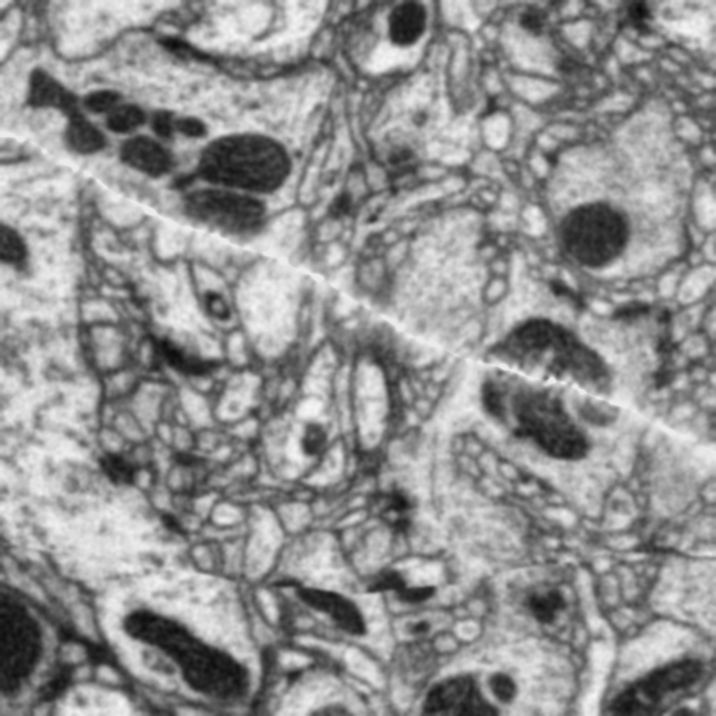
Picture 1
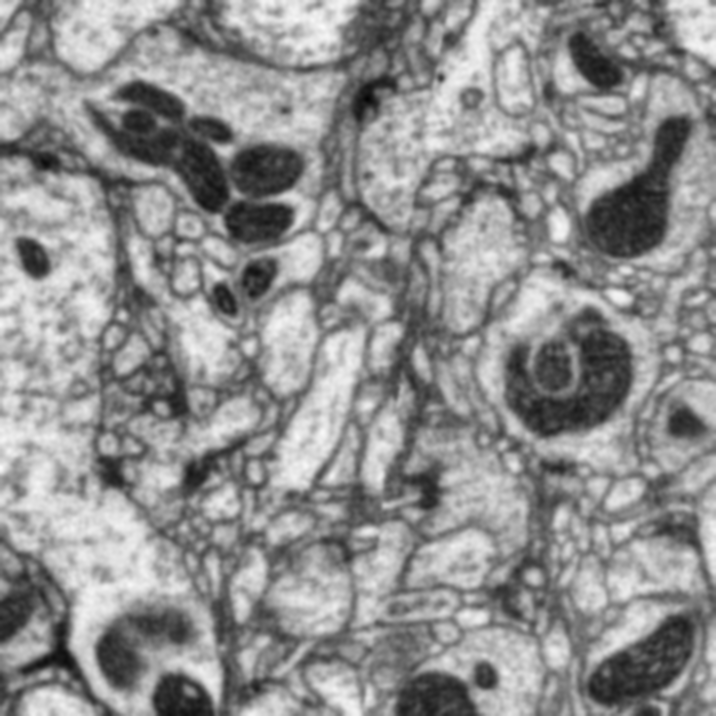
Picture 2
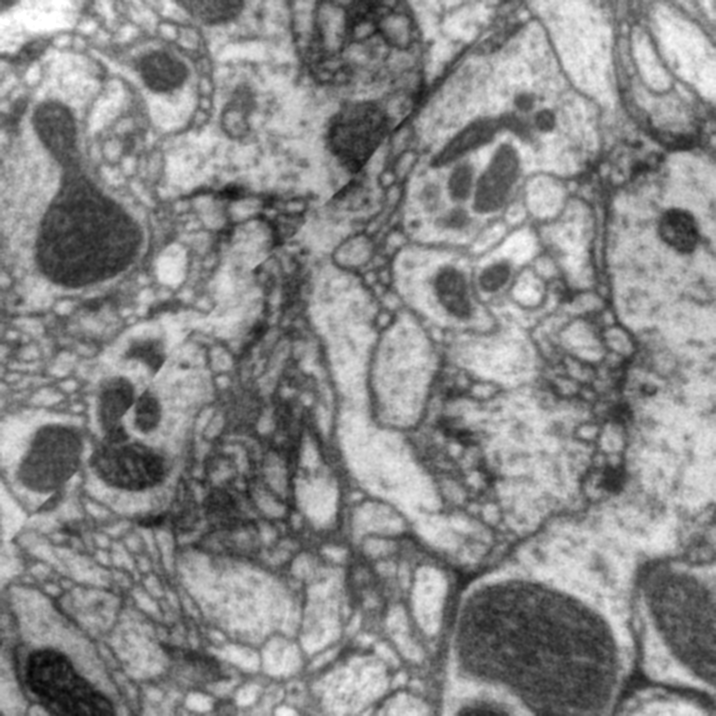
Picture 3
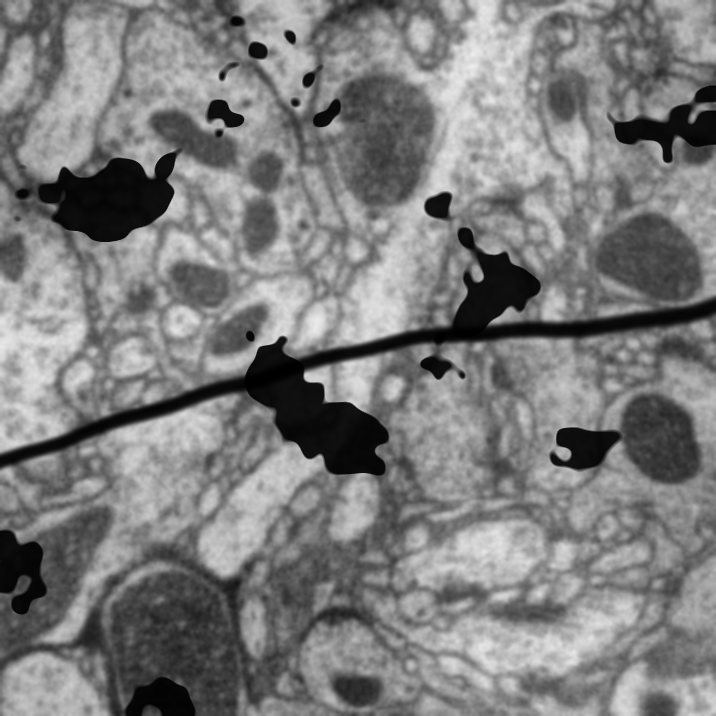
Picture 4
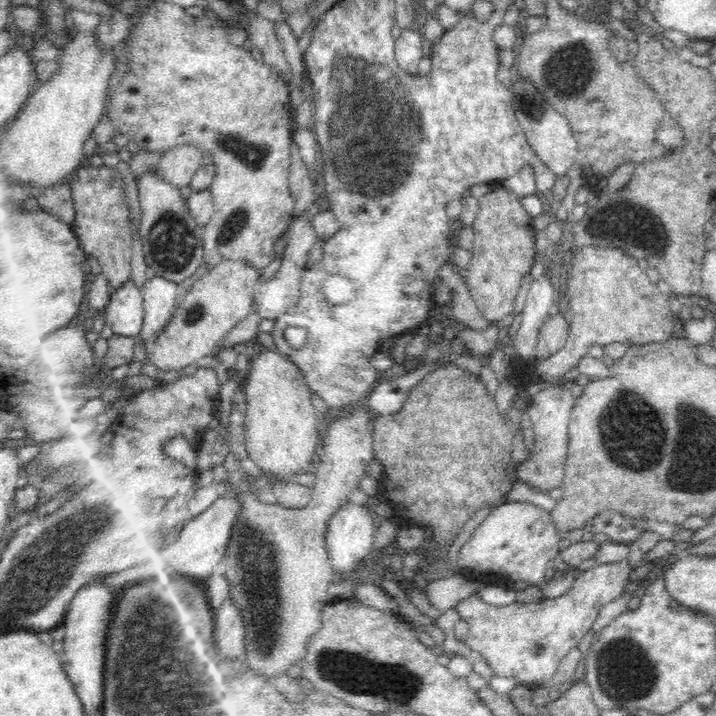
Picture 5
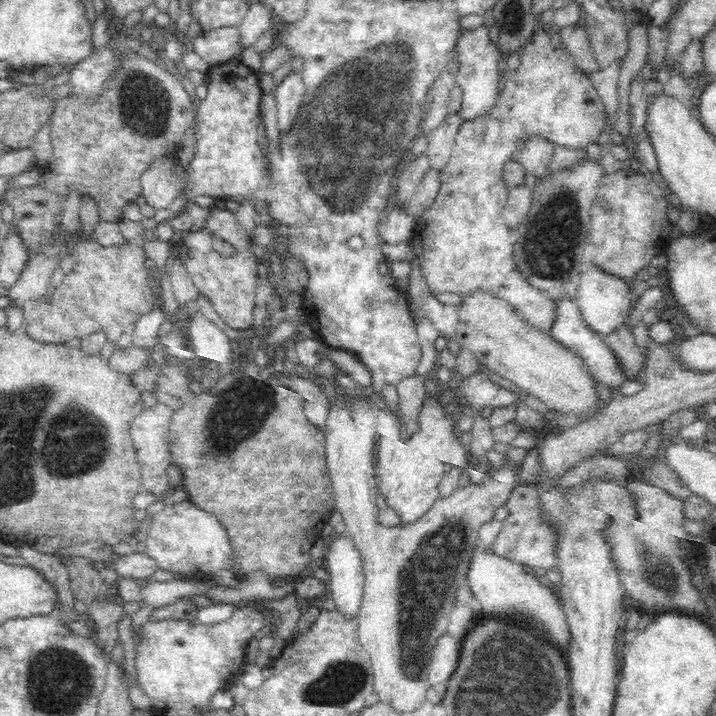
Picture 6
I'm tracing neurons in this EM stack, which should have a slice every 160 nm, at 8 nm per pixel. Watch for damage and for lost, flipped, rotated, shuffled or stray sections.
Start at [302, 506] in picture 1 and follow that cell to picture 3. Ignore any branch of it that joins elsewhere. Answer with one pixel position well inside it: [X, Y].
[369, 517]

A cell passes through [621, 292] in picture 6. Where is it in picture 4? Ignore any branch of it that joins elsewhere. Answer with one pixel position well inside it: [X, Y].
[132, 358]

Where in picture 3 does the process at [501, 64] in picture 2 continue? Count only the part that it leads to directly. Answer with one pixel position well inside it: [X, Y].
[234, 117]

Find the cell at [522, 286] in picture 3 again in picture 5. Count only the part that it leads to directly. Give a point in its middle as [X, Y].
[159, 294]

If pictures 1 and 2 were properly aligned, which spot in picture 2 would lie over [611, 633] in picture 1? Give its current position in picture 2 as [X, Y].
[581, 618]

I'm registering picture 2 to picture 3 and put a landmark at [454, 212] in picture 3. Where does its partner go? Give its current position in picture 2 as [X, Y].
[256, 219]

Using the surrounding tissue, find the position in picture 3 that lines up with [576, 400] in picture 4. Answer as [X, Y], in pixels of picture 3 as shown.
[121, 433]

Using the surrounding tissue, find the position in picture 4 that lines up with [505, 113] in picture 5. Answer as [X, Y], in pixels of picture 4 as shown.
[527, 128]

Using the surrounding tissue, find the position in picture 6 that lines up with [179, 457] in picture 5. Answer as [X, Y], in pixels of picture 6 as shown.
[542, 482]

